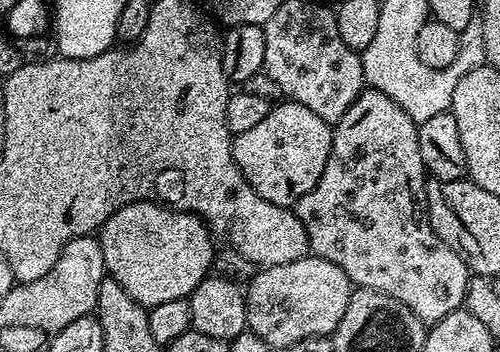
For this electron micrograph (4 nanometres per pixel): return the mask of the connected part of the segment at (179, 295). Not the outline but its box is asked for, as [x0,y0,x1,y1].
[97,203,215,309]

